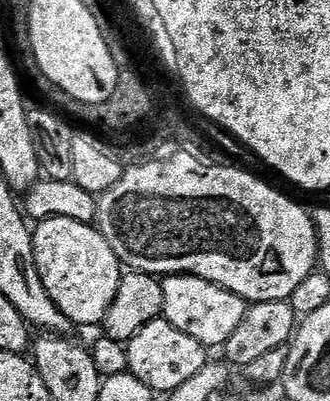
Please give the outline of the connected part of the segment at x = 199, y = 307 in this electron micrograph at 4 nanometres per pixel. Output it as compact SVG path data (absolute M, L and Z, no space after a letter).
M177 273L162 278L163 282L163 316L162 320L173 323L177 331L185 331L185 335L193 335L197 343L208 347L222 347L233 335L235 328L241 324L241 318L249 304L245 299L233 295L233 291L225 291L217 287L217 283L209 283L200 277L188 273Z

